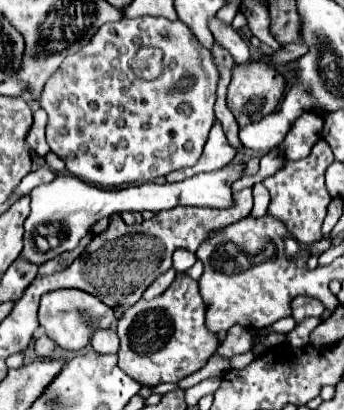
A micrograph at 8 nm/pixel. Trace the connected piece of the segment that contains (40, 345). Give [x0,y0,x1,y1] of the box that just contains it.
[35,336,55,358]

